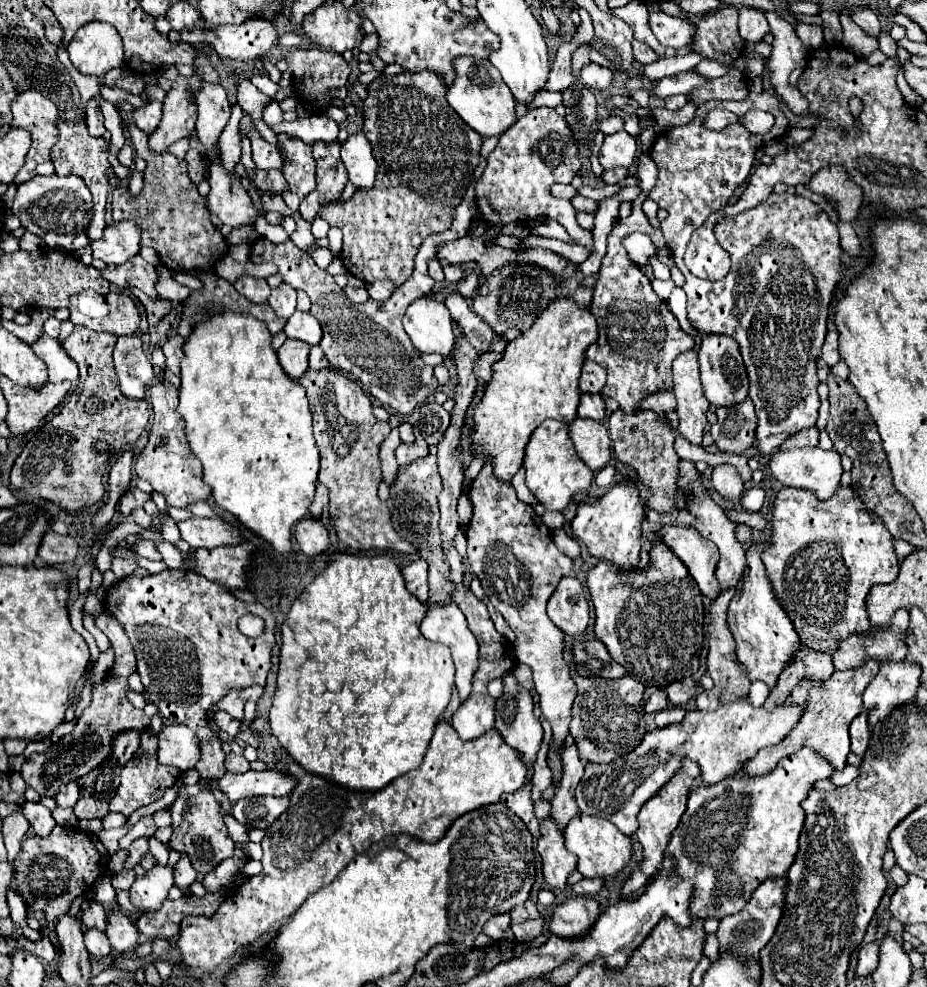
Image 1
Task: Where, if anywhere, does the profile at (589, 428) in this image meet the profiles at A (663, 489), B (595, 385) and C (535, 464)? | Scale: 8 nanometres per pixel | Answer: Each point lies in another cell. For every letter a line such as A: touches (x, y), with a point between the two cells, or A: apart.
A: touches (611, 440)
B: apart
C: touches (577, 451)

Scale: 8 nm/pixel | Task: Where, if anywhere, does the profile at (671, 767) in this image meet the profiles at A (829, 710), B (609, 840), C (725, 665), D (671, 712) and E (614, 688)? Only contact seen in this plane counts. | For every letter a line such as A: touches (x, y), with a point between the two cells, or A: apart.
A: touches (778, 741)
B: touches (609, 821)
C: touches (721, 704)
D: touches (673, 723)
E: touches (618, 757)

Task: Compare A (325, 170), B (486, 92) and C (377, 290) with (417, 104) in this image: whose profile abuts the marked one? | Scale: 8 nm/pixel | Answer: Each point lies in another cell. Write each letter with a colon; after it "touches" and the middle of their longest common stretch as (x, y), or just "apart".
A: touches (326, 204)
B: touches (461, 117)
C: touches (382, 279)

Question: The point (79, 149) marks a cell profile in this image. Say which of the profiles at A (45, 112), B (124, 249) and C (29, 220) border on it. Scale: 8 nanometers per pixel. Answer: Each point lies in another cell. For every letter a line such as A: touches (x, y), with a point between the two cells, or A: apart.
A: touches (56, 141)
B: touches (101, 236)
C: touches (87, 189)

